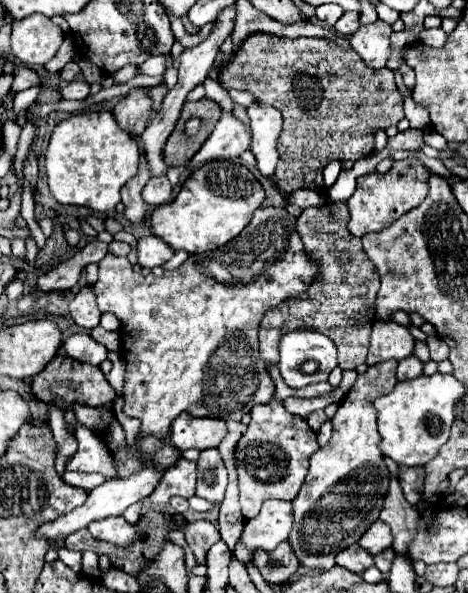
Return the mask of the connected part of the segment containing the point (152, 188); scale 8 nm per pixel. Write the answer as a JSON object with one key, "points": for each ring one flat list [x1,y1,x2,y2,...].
{"points":[[158,176,158,178,150,178,148,184,142,190,142,198,146,204,150,206,160,206,160,204,168,204,172,200,172,186,168,182,166,176]]}

